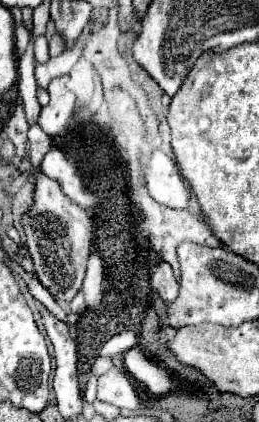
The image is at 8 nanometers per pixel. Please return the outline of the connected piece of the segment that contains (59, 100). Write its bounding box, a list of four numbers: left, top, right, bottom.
[37,76,75,136]

